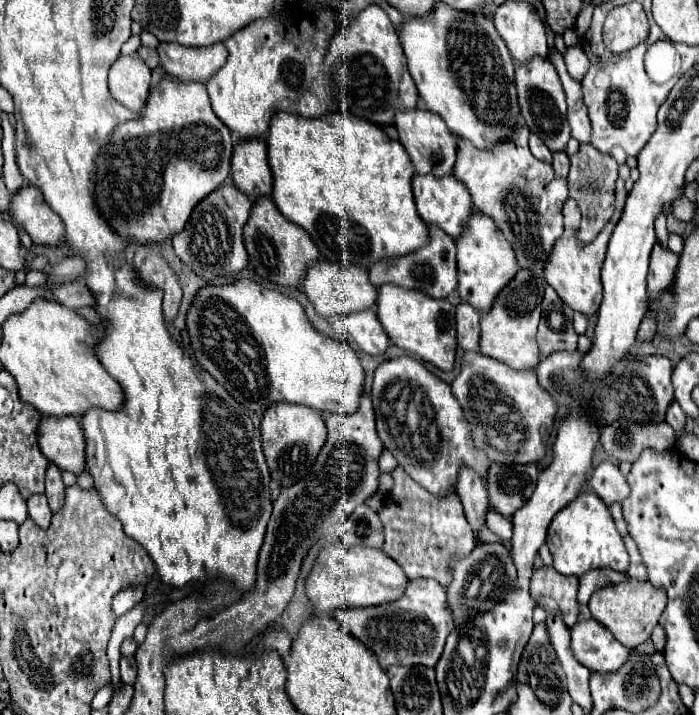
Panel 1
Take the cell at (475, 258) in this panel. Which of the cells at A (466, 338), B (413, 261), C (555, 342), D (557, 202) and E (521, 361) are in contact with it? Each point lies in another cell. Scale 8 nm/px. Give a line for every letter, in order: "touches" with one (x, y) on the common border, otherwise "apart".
A: touches (470, 305)
B: touches (456, 266)
C: apart
D: touches (502, 234)
E: touches (501, 291)

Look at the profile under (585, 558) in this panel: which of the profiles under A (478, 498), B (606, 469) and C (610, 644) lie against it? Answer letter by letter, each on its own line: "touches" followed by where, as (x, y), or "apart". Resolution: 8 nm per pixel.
A: apart
B: touches (598, 496)
C: apart

